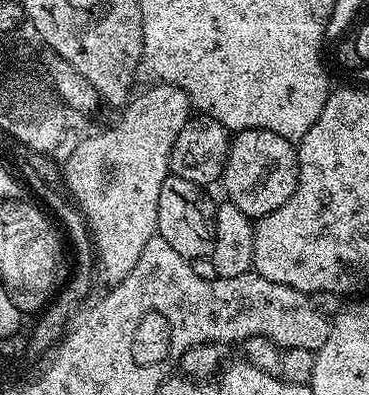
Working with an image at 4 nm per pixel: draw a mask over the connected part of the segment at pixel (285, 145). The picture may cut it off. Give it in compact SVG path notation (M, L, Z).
M243 130L232 137L223 177L228 203L239 206L243 214L260 218L279 210L297 189L297 150L292 140L279 138L271 130Z

